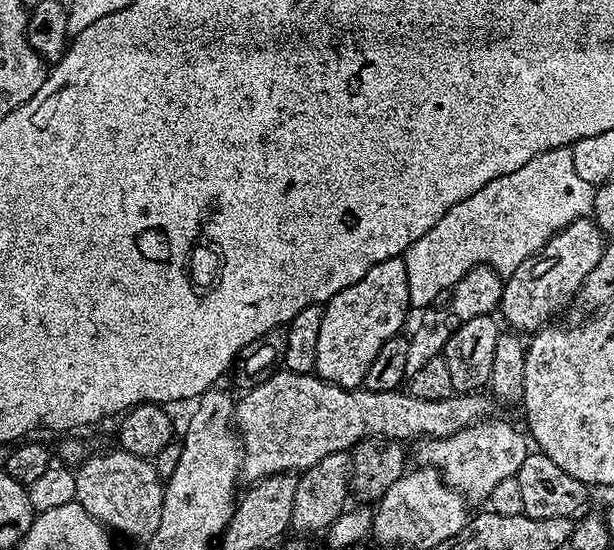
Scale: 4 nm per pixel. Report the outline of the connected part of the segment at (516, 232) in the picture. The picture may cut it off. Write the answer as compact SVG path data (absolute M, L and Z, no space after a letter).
M571 147L555 148L546 154L538 154L526 162L526 166L514 170L514 174L502 174L502 178L494 178L494 182L486 182L478 194L470 194L462 202L450 206L442 218L418 242L408 247L402 259L406 266L406 286L408 302L413 309L423 310L437 303L439 292L447 293L456 287L467 272L481 266L492 268L507 278L526 258L537 255L554 234L558 234L566 226L576 220L591 217L592 203L596 188L585 182L578 174L574 174L574 154Z

